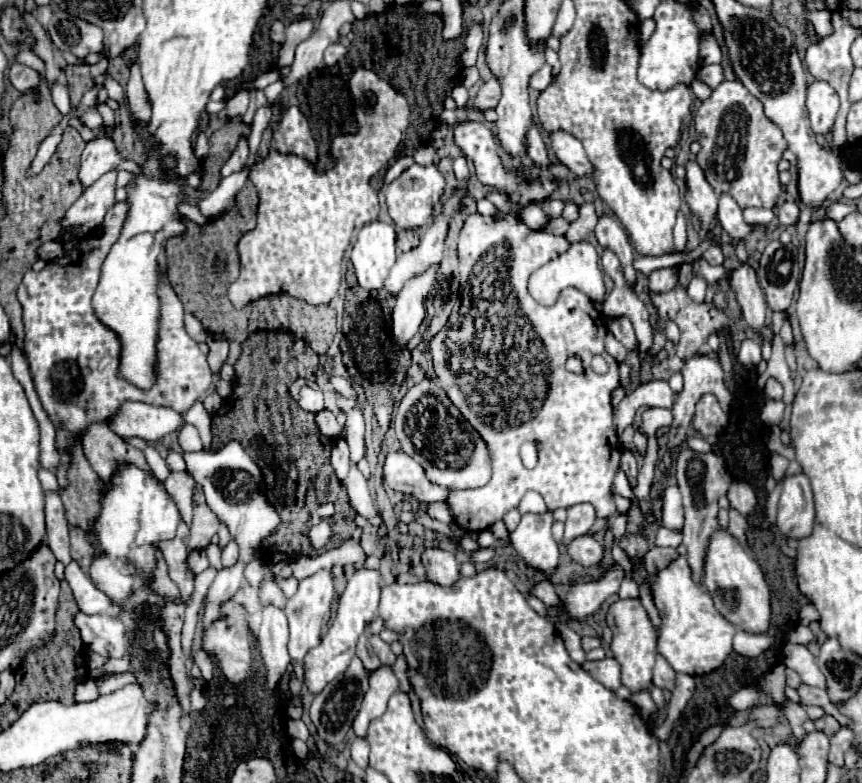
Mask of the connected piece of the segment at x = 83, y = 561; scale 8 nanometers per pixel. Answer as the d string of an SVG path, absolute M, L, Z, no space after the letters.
M70 532L70 542L72 542L72 560L76 560L80 568L88 574L90 560L94 560L94 548L90 548L90 540L86 540L82 532Z

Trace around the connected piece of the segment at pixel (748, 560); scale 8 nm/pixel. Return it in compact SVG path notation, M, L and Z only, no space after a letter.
M718 530L710 538L704 570L704 586L708 588L714 606L722 616L726 616L726 620L750 634L766 634L770 630L770 588L754 560L754 554L742 548L730 532Z

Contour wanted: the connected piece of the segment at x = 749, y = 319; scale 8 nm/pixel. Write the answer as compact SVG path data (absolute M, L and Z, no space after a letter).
M742 264L738 266L738 270L734 270L730 274L730 284L736 290L736 298L742 306L742 316L746 320L746 324L750 326L750 330L758 336L764 334L764 326L766 326L766 296L756 280L756 272L748 266Z

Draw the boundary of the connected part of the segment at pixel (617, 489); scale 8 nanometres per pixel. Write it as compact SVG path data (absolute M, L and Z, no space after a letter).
M620 470L616 480L614 480L614 494L620 494L620 496L626 496L626 498L632 498L634 500L634 492L630 490L628 486L628 478L624 476L624 472Z

